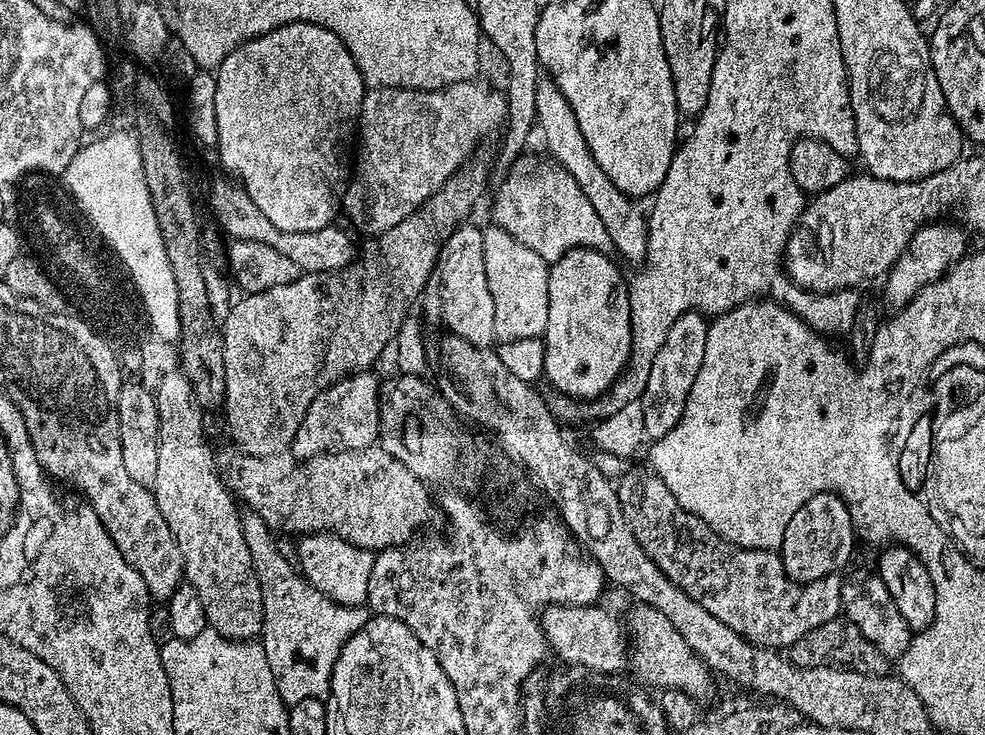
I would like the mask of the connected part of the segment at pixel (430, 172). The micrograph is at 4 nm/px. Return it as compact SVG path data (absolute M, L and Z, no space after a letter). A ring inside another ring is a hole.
M470 78L466 81L460 81L454 88L448 87L447 91L441 91L438 88L368 88L365 91L364 100L360 104L358 113L360 141L356 144L356 169L352 172L352 181L349 182L348 189L342 192L342 212L345 212L352 219L352 224L358 231L365 232L365 237L380 236L386 230L398 226L398 222L412 216L414 210L427 203L430 197L435 196L441 188L445 187L455 177L456 172L460 169L457 160L460 160L460 156L464 156L465 152L468 152L469 145L472 145L473 140L476 140L476 136L480 136L481 132L487 131L499 119L499 100L496 100L495 96L488 95L488 92L484 92L484 89L475 86L475 82Z

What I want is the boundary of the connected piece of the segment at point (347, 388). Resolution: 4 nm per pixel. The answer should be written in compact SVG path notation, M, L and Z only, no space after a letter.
M368 370L357 371L355 374L349 374L337 380L335 384L329 385L323 392L318 393L314 402L310 402L295 436L290 441L290 452L293 457L307 458L321 456L323 452L366 448L377 439L379 435L379 389L378 380L375 380L371 374L372 372Z

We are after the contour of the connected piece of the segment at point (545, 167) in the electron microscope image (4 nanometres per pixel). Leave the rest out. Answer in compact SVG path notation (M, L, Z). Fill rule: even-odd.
M548 164L538 165L536 172L528 172L525 176L506 177L492 200L495 227L509 232L545 262L557 260L569 248L577 247L578 240L572 228L587 229L592 215L586 195L571 174L564 168Z

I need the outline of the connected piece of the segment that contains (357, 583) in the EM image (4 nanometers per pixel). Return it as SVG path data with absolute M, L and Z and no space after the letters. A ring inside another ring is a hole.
M328 532L304 534L299 540L295 559L304 579L309 580L319 592L339 604L360 606L365 603L368 597L369 572L374 559L371 551L356 548L350 542L331 536Z

